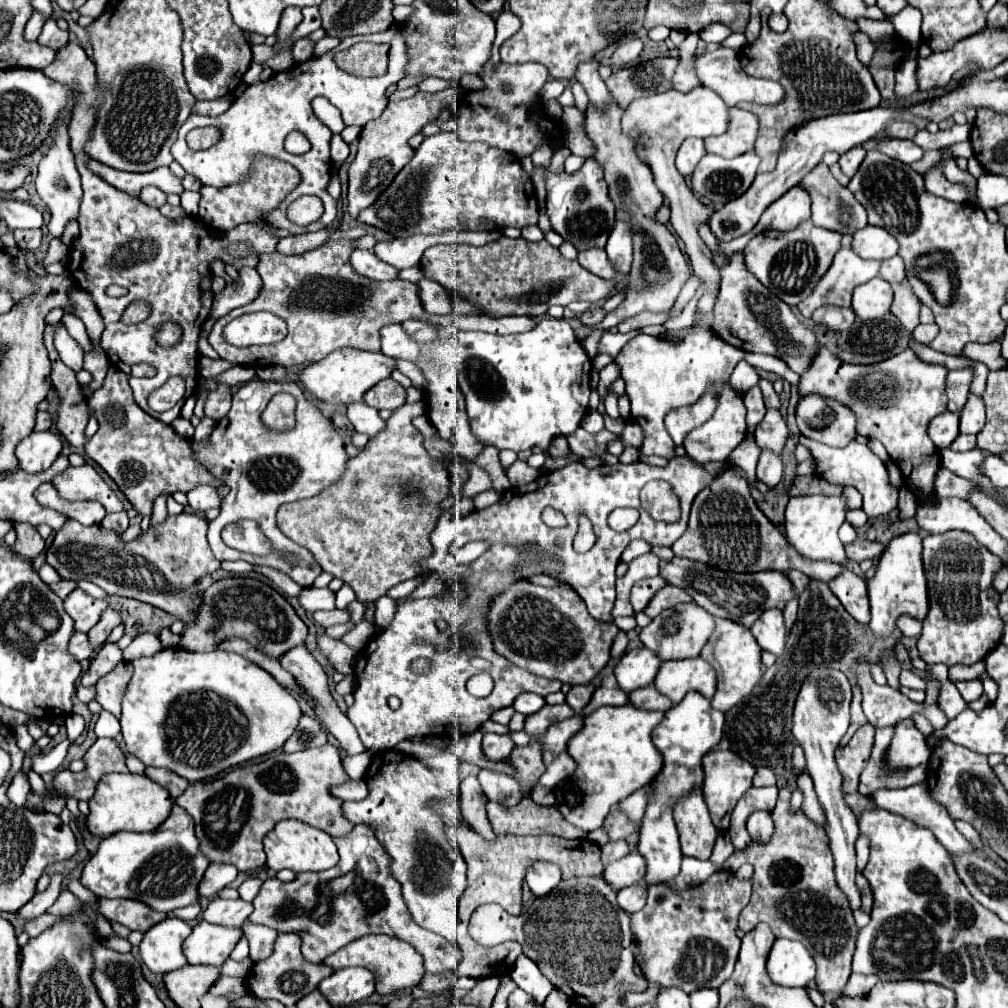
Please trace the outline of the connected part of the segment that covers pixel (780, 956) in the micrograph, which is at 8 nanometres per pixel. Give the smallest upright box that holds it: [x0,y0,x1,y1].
[767,939,815,987]

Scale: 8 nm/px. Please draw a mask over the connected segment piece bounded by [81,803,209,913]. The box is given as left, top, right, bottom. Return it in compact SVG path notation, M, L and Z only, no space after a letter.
M173 803L171 815L151 833L119 831L101 841L97 853L85 863L81 883L97 897L121 897L147 903L155 911L173 911L199 901L197 887L209 867L207 857L199 853L199 841L193 831L191 815Z

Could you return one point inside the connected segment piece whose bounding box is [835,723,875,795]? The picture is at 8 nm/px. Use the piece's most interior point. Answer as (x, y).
(851, 759)

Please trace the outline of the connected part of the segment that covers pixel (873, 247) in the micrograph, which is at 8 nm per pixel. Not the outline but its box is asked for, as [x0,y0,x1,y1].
[851,225,899,261]

